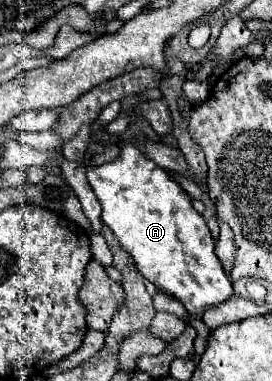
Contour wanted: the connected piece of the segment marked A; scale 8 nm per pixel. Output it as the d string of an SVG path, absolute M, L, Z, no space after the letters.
M123 144L119 158L113 162L87 166L87 178L103 206L101 220L113 230L119 244L135 258L137 270L151 284L155 284L159 292L177 298L193 316L201 316L207 308L233 298L233 282L213 252L215 240L211 238L203 216L191 206L191 198L185 194L185 190L163 168L147 160L139 144Z

